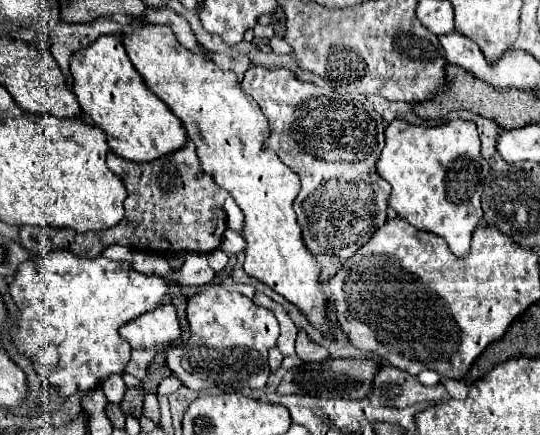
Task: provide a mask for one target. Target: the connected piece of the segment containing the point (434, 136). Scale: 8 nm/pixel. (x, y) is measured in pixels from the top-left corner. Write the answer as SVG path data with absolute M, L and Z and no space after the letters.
M393 120L385 130L385 148L377 160L377 174L393 188L389 206L397 216L417 230L445 238L451 252L459 258L469 254L473 230L483 216L481 194L483 180L489 176L489 164L481 158L479 146L481 142L471 120L436 126Z

